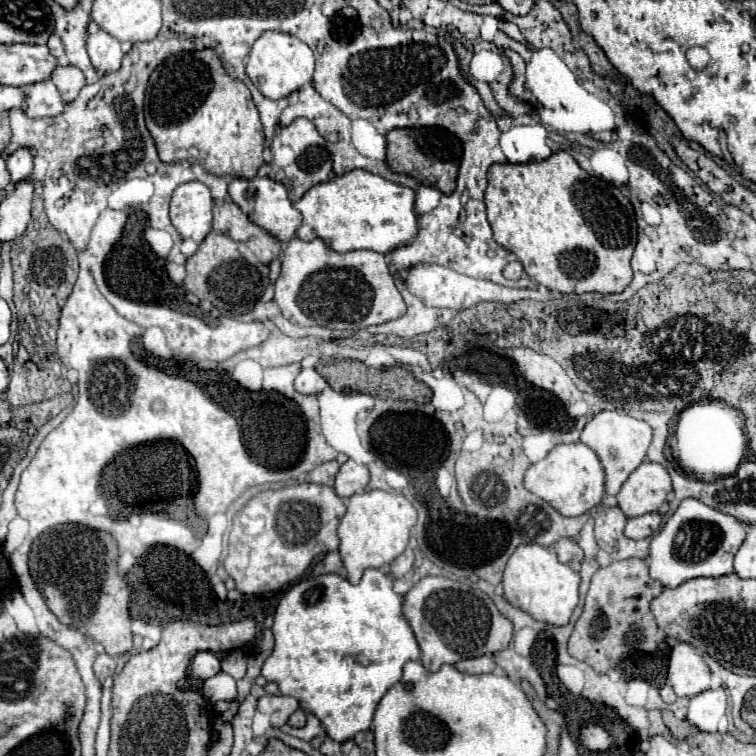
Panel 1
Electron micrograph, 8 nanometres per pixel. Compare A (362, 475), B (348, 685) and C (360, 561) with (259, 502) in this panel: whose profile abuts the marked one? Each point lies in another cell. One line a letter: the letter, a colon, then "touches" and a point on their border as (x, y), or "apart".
A: touches (337, 494)
B: touches (328, 573)
C: touches (338, 545)

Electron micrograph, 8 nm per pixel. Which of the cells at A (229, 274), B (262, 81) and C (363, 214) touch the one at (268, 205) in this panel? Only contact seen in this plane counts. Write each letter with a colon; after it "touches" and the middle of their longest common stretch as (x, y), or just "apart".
A: touches (257, 224)
B: apart
C: touches (301, 218)

